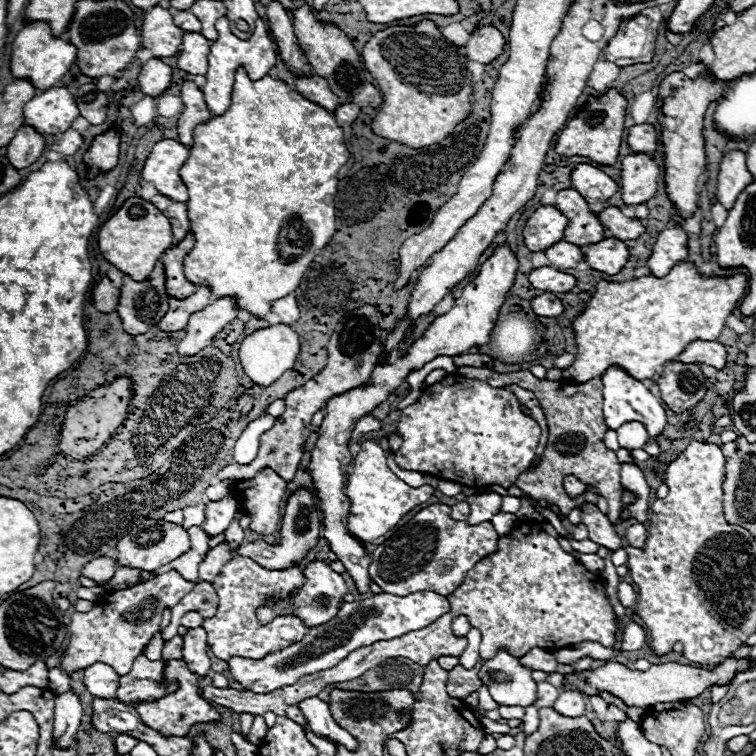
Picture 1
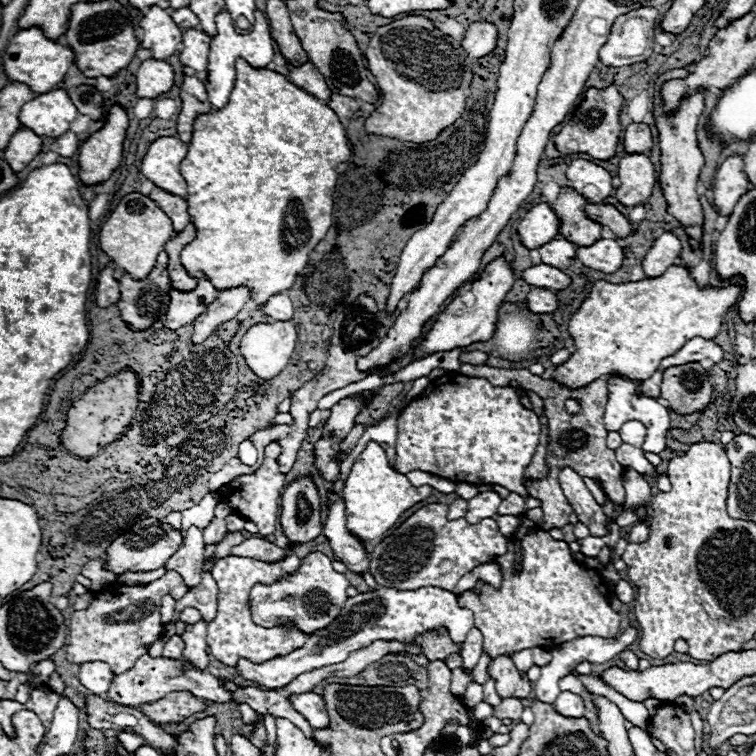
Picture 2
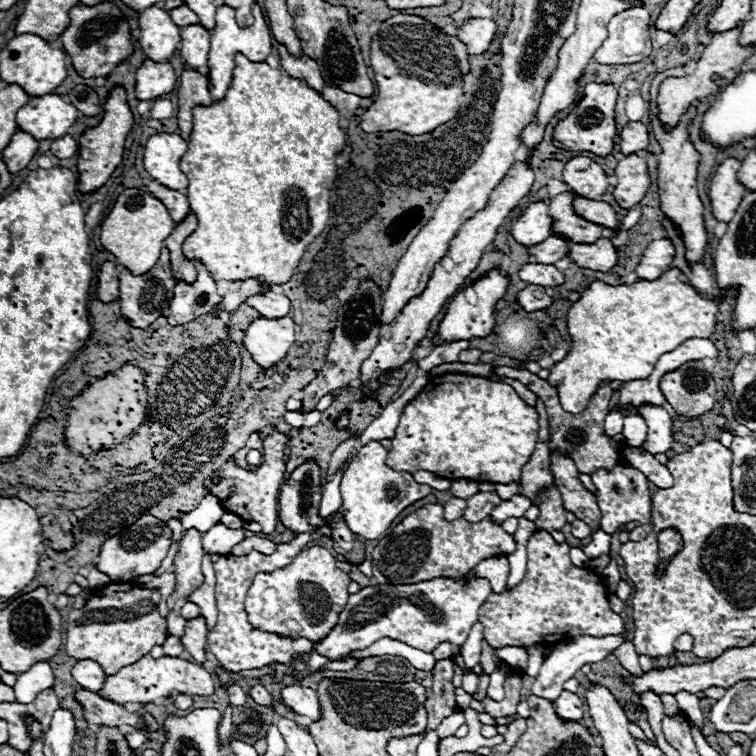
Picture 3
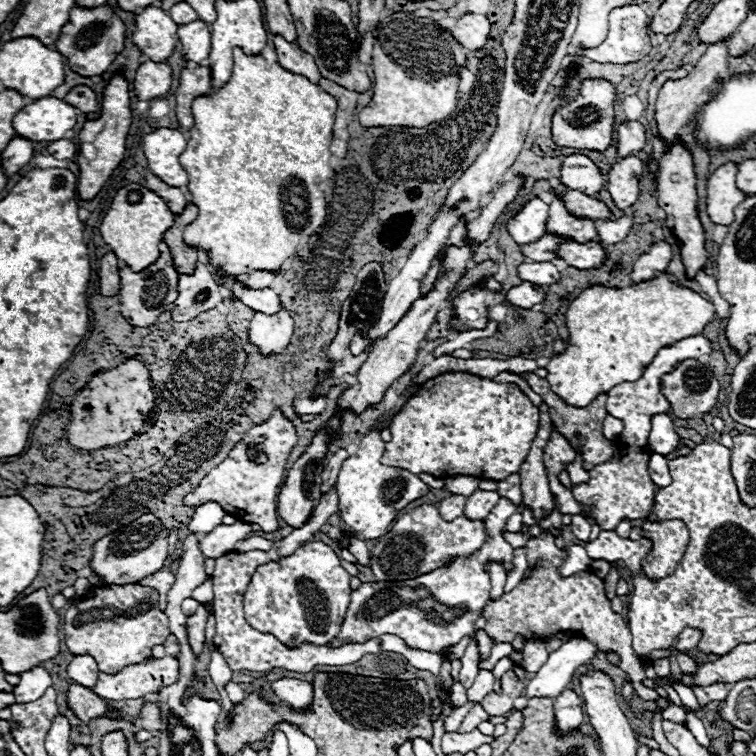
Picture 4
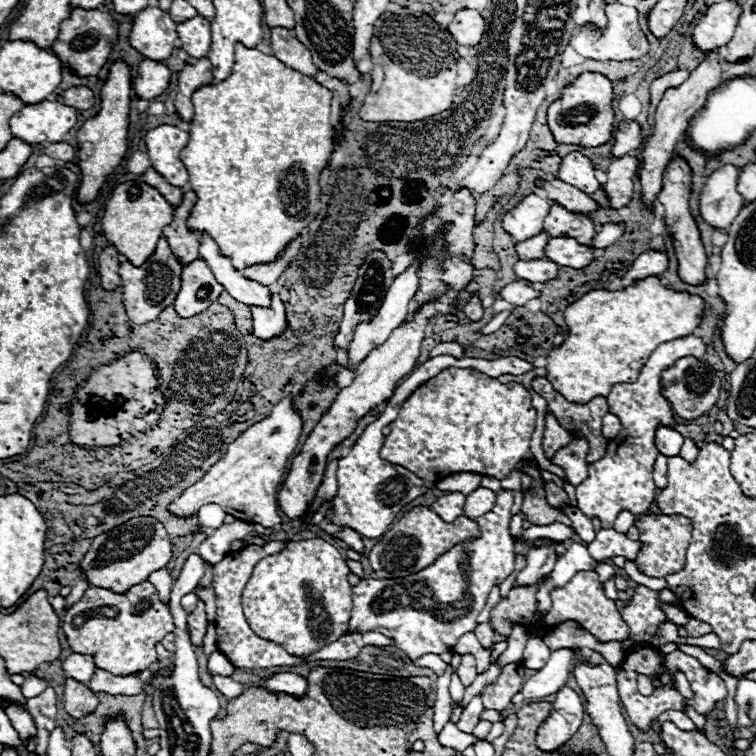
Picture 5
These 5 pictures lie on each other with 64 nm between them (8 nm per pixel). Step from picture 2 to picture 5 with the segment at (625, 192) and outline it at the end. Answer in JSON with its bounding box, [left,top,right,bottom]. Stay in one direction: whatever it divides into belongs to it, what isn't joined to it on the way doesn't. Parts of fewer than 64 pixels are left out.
[604,156,638,208]

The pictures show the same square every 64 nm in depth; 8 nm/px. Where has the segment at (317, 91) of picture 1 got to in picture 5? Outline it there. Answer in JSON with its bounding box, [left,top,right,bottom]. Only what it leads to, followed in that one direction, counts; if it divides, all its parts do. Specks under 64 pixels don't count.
[272,28,318,76]

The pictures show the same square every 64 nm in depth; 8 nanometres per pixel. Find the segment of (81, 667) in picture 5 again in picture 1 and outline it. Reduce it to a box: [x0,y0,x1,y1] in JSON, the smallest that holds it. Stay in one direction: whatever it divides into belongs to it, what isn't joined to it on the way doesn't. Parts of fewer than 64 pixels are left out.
[84,664,118,698]

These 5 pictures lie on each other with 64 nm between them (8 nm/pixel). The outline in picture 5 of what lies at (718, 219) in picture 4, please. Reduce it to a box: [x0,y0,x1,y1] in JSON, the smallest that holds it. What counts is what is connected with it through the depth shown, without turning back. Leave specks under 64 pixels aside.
[700,164,742,228]

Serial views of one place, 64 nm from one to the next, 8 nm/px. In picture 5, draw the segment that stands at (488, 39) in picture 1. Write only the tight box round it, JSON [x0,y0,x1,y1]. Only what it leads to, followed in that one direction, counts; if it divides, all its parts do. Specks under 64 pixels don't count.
[446,8,486,44]

